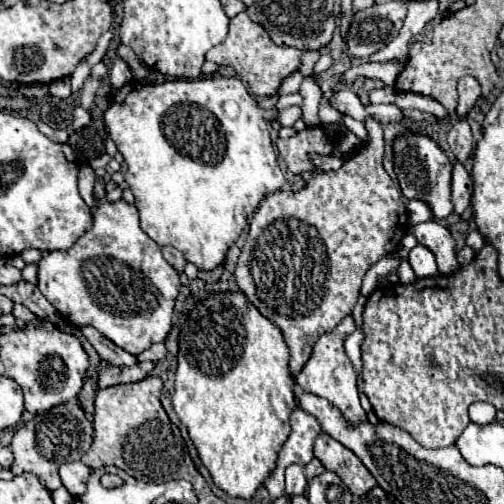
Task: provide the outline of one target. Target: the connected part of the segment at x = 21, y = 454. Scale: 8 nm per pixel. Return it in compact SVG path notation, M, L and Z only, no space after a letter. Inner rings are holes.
M73 398L61 406L55 406L47 412L33 416L15 432L11 442L11 450L15 454L11 472L15 476L31 472L47 486L47 490L57 490L61 486L59 466L65 462L81 460L81 456L89 450L91 442L93 442L93 424L87 420L79 400ZM37 426L39 426L39 450L37 450Z

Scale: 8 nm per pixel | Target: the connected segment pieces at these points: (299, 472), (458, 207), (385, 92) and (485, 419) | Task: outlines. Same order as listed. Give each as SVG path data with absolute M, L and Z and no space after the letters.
M291 464L285 470L285 494L287 496L303 494L305 492L305 486L307 486L307 478L305 478L303 468L297 466L297 464Z
M455 162L455 166L453 166L453 192L451 192L455 214L463 214L463 210L469 206L469 198L471 198L471 176L463 164Z
M393 88L373 90L373 92L369 94L369 100L371 100L373 104L389 104L389 102L395 100L395 92L393 92Z
M473 402L469 406L469 418L475 424L491 424L495 420L495 406L487 404L487 402Z

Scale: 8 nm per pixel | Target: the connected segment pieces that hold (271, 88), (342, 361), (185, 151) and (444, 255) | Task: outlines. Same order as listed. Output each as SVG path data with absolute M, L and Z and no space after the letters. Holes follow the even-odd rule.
M241 12L231 20L227 38L209 50L205 54L205 60L215 62L217 66L231 66L239 74L239 78L249 86L249 92L253 96L275 96L281 82L299 68L301 52L273 44L263 26L253 22L247 16L247 12Z
M345 316L331 332L319 336L319 340L315 342L313 346L313 352L309 356L309 360L305 362L305 366L301 368L301 372L295 376L295 382L305 390L305 392L311 392L315 396L321 396L321 398L327 398L333 406L339 408L341 416L351 422L351 424L361 424L361 422L367 422L367 414L365 410L361 408L359 404L359 392L357 392L357 386L355 386L355 370L351 366L351 360L347 358L345 354L345 348L343 348L343 342L349 334L353 334L357 330L355 326L355 320L353 316Z
M209 76L199 80L173 80L163 84L129 82L113 94L113 104L103 116L117 150L127 162L125 182L135 196L141 228L159 246L177 248L197 270L213 270L223 264L229 248L237 242L247 216L255 212L267 192L285 186L269 136L267 112L257 106L239 78ZM173 118L173 140L165 136L165 124Z
M427 220L421 224L413 224L411 234L417 238L419 244L427 246L435 254L441 274L447 276L447 272L455 272L455 268L459 268L455 256L455 240L445 226L435 220Z

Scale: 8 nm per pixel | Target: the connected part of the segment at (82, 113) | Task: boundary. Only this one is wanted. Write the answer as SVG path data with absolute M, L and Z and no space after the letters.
M79 106L73 110L73 118L75 118L75 120L73 120L73 128L75 128L75 130L83 128L83 126L89 124L89 120L91 120L89 112L87 112L85 108L79 108Z

